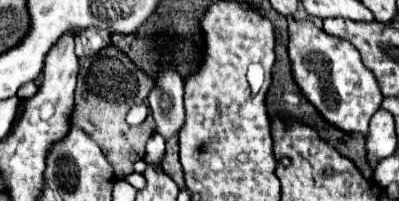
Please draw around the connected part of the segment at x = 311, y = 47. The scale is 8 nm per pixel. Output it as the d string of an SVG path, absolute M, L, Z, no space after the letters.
M290 21L288 25L290 41L288 55L292 63L292 75L298 83L302 95L320 111L320 115L336 125L344 133L364 133L368 131L370 117L380 109L382 93L370 71L366 71L358 51L344 39L330 37L318 29L312 21Z

